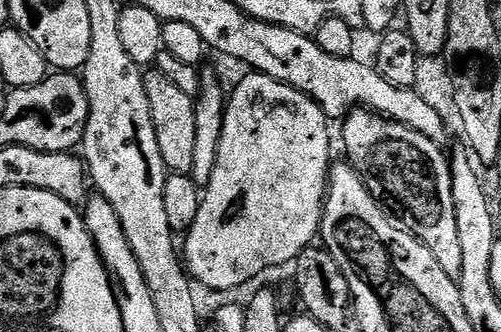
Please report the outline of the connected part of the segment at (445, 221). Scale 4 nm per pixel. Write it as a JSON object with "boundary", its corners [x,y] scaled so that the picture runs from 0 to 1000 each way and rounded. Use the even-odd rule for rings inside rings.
{"boundary":[[[723,322],[695,340],[683,377],[685,449],[701,470],[695,473],[697,494],[715,515],[745,599],[756,608],[774,645],[794,657],[838,732],[856,744],[856,756],[864,756],[888,828],[914,840],[920,828],[920,720],[912,720],[912,636],[904,623],[900,491],[894,464],[876,452],[882,449],[878,428],[824,395],[814,377],[766,352],[762,340],[745,340]]]}

